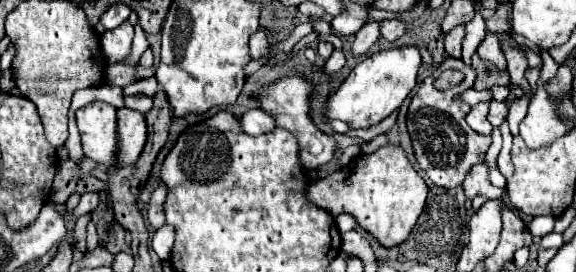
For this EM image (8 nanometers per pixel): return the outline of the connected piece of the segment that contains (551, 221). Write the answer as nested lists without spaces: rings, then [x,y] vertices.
[[[543,215],[543,217],[535,217],[531,221],[529,231],[531,231],[531,235],[547,235],[553,231],[553,225],[555,225],[555,217]]]

